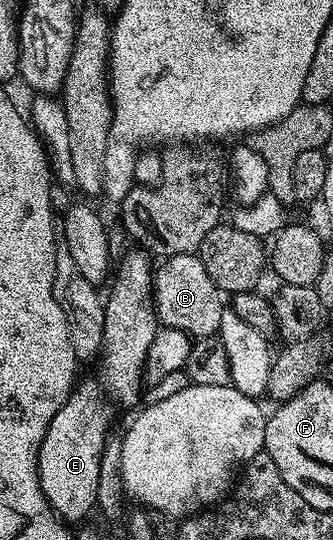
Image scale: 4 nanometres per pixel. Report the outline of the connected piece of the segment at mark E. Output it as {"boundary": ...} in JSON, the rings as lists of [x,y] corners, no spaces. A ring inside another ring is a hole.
{"boundary":[[[79,392],[75,393],[74,399],[68,399],[60,407],[58,414],[54,414],[54,418],[50,418],[50,426],[44,432],[42,446],[38,454],[40,489],[48,500],[49,509],[65,522],[80,520],[91,508],[95,509],[97,507],[99,460],[103,453],[105,440],[110,436],[107,422],[100,420],[99,414],[96,413],[95,394],[92,392]]]}

